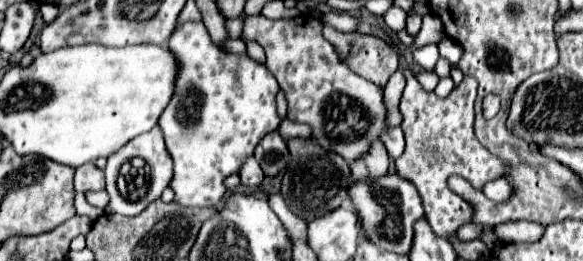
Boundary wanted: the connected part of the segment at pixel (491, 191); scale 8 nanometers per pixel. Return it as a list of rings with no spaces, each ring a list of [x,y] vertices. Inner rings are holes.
[[[504,177],[500,179],[494,179],[494,181],[488,181],[484,187],[482,187],[482,193],[492,199],[492,201],[504,201],[508,195],[510,195],[510,185]]]

